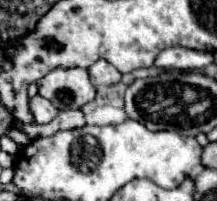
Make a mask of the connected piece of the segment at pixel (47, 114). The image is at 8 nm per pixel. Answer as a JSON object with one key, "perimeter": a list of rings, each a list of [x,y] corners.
{"perimeter":[[[40,94],[30,98],[30,110],[32,110],[34,118],[36,118],[36,124],[48,124],[58,114],[58,110],[48,100],[44,100]]]}

